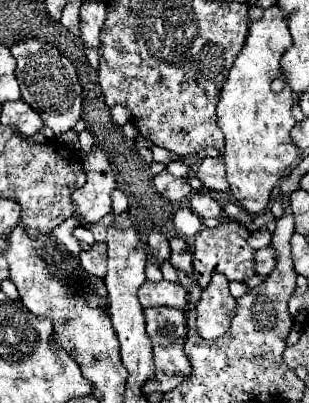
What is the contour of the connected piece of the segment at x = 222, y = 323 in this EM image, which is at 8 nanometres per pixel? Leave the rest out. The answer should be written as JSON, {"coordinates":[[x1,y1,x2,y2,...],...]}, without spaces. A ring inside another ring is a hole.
{"coordinates":[[215,273,195,305,199,335,203,339,217,339,225,333,225,329,229,329,229,315,233,309,235,297,229,293,229,281,225,275]]}

